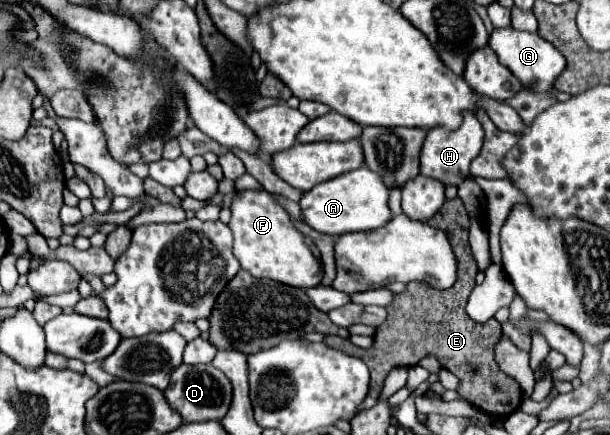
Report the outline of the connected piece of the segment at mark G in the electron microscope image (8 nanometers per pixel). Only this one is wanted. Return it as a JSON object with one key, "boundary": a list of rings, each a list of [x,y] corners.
{"boundary":[[[496,28],[488,44],[496,52],[500,64],[504,64],[512,74],[516,74],[516,78],[520,78],[522,84],[532,86],[540,94],[554,90],[556,78],[564,72],[564,66],[566,66],[564,56],[552,44],[544,42],[544,38],[540,38],[538,34],[518,32],[514,28]]]}

